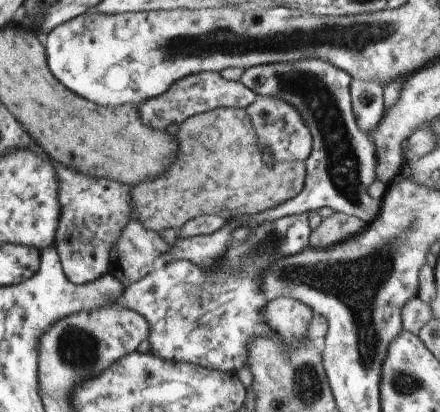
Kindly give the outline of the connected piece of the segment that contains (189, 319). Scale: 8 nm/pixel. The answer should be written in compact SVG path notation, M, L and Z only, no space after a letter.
M308 214L281 217L271 224L255 228L254 236L232 246L219 265L210 272L202 272L192 260L174 260L155 265L154 269L140 281L127 287L127 291L117 302L116 307L134 310L144 316L151 327L149 341L155 356L177 362L190 362L192 365L209 366L212 370L236 373L246 366L247 345L254 336L275 339L273 331L265 324L261 313L269 302L259 288L259 273L277 259L300 253L310 247L311 234Z

